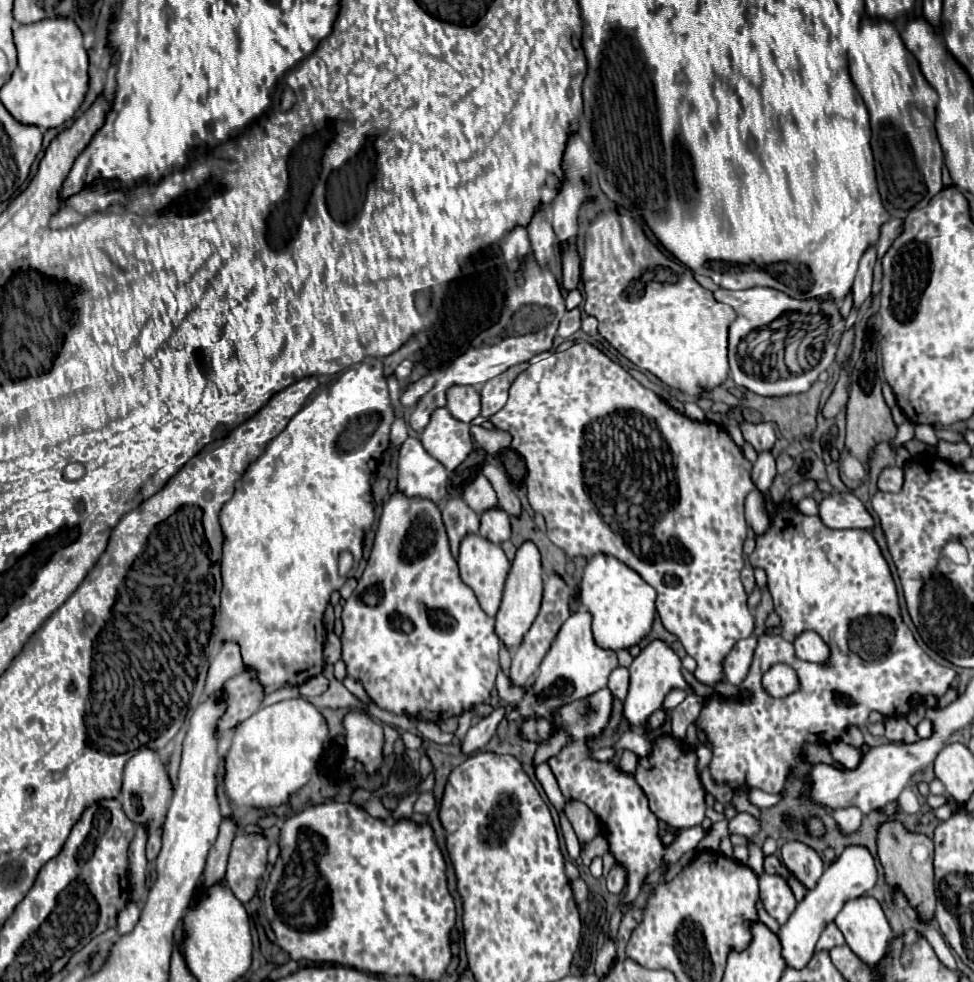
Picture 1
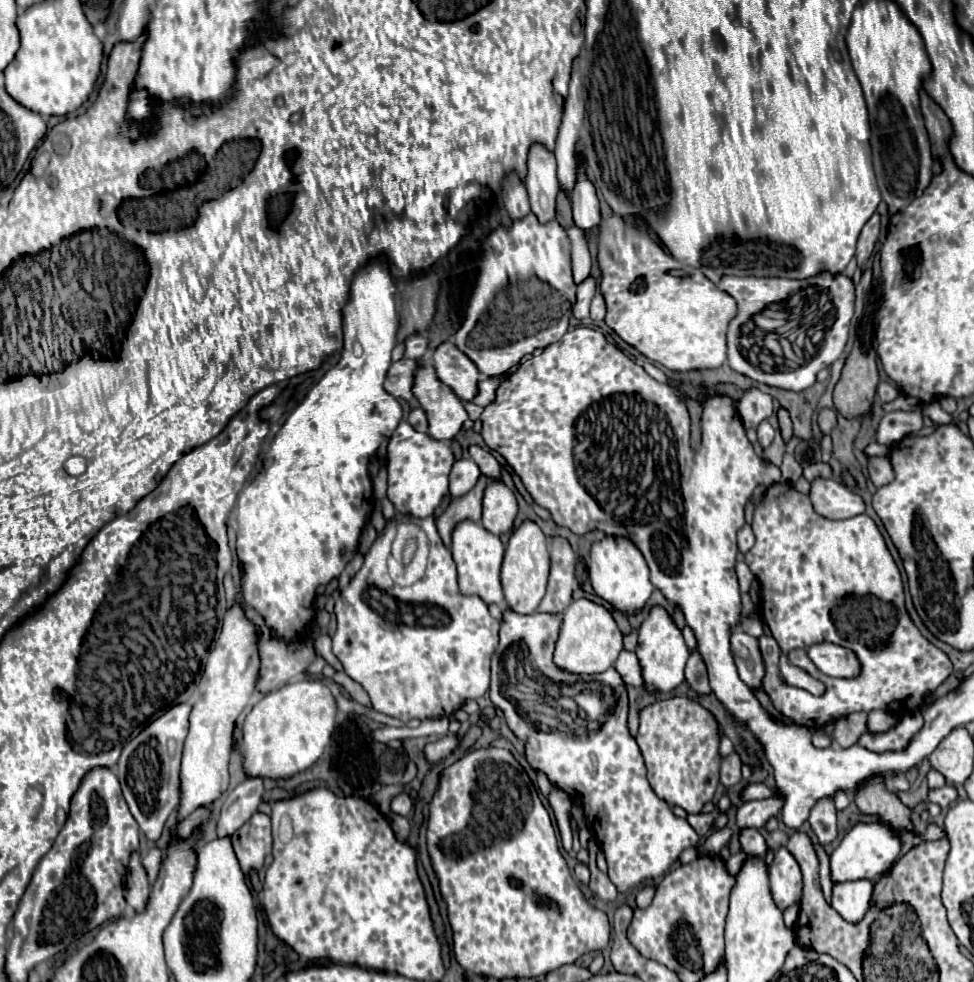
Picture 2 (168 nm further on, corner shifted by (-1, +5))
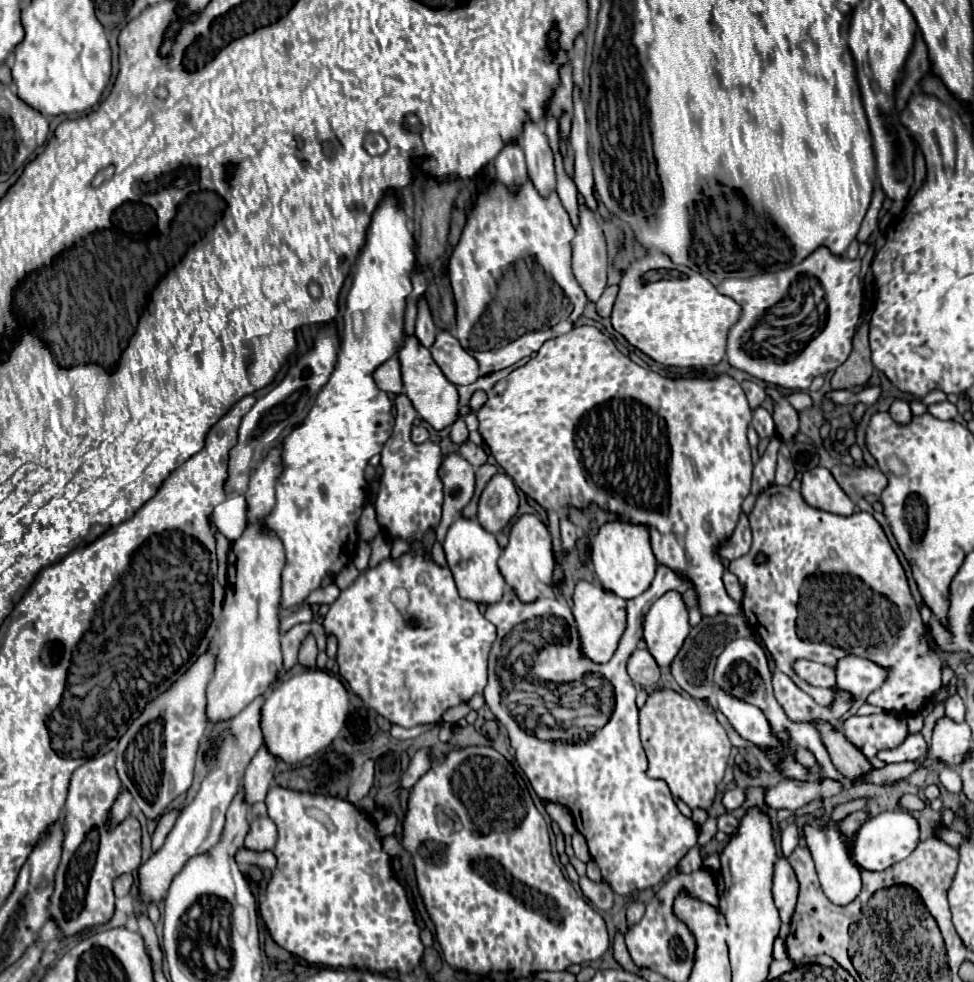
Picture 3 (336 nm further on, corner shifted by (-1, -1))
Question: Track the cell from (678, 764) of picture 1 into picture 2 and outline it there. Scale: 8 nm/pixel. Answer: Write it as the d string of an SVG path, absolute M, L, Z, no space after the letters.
M672 696L666 700L658 700L654 704L648 704L640 710L640 730L636 734L636 742L642 750L642 756L646 760L648 768L648 782L652 790L664 798L672 806L682 806L688 814L698 814L706 802L714 798L716 786L718 786L718 770L722 756L718 752L720 748L720 730L714 714L706 710L702 704L698 704L692 698L686 696Z

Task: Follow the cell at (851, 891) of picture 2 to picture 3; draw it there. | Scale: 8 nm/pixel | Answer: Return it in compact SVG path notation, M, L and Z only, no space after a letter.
M830 822L826 828L814 828L814 826L806 826L804 828L804 838L808 842L808 848L812 852L814 864L816 864L816 872L822 884L824 894L828 896L828 900L836 906L846 906L852 900L856 900L856 896L862 892L862 880L860 880L860 870L852 864L848 848L842 842L840 832L836 830L836 824Z

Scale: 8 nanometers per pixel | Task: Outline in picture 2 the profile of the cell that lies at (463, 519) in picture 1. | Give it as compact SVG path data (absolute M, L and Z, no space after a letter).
M480 476L476 486L460 496L460 498L452 498L450 506L444 510L444 514L436 520L436 528L438 528L438 534L442 538L442 542L450 548L450 534L454 530L454 526L462 520L468 520L472 518L474 522L480 520L480 512L482 512L482 494L484 494L484 488L488 484L488 478L486 476Z

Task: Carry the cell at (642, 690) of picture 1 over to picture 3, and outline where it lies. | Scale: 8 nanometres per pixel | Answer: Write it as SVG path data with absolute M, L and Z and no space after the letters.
M666 592L646 612L644 640L660 668L670 668L688 632L688 610L678 592Z

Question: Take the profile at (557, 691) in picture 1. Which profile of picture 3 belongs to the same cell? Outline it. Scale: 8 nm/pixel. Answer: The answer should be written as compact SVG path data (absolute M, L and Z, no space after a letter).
M580 580L574 590L574 606L572 614L576 620L578 636L580 636L580 652L590 658L594 664L606 664L620 642L620 636L626 628L626 602L612 592L602 590L598 584Z

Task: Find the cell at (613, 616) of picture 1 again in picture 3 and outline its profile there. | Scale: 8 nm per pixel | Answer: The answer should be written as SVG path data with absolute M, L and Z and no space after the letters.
M626 522L604 524L592 542L592 564L594 574L606 592L612 592L622 600L640 596L640 592L646 592L648 584L652 584L656 572L656 558L650 548L648 528Z

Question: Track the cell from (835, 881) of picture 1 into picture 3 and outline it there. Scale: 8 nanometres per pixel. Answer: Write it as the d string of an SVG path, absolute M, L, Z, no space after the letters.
M882 812L870 820L866 820L852 842L852 850L850 850L850 858L852 862L860 868L860 870L868 870L868 872L882 872L886 868L890 868L892 864L904 860L906 856L912 854L912 850L918 844L918 822L906 814L906 812Z

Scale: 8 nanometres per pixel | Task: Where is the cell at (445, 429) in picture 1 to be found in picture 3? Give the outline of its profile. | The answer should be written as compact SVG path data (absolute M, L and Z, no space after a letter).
M416 336L404 338L404 344L398 352L400 364L402 364L402 380L404 380L404 394L414 404L418 416L426 420L434 430L450 428L460 418L460 404L458 404L458 390L452 382L446 380L446 376L440 372L438 364L432 360L432 354L428 348L424 348Z

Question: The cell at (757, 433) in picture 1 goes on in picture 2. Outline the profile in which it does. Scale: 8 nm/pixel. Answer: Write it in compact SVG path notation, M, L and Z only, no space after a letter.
M754 386L744 390L742 398L738 400L738 414L740 414L746 428L756 428L772 412L774 412L772 396L754 388Z

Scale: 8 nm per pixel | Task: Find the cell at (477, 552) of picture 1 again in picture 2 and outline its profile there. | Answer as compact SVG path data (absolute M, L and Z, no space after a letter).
M472 520L460 522L452 532L452 556L458 566L458 584L462 594L476 594L486 604L502 604L504 592L500 584L500 564L504 556L504 546L498 536L488 532L484 526Z

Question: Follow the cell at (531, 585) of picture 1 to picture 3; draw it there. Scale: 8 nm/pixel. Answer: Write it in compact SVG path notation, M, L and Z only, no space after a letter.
M524 514L518 518L518 522L510 530L510 542L502 550L502 556L498 560L500 574L504 576L506 584L524 600L526 604L532 600L538 600L542 596L542 586L552 584L554 576L554 552L552 552L552 540L550 532L544 526L544 522L538 516Z

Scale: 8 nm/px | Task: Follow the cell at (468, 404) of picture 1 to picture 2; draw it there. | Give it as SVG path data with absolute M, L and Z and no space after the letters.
M446 340L438 348L434 348L432 358L438 378L448 384L458 398L472 400L476 396L480 370L462 350L458 350L450 340Z

